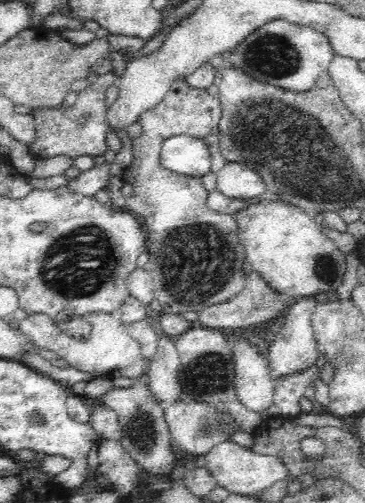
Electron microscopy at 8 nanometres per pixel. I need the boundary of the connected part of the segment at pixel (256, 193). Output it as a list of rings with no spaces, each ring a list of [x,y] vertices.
[[[226,163],[224,169],[218,171],[218,191],[236,201],[258,201],[258,197],[266,193],[266,183],[258,171],[250,169],[246,163]]]

